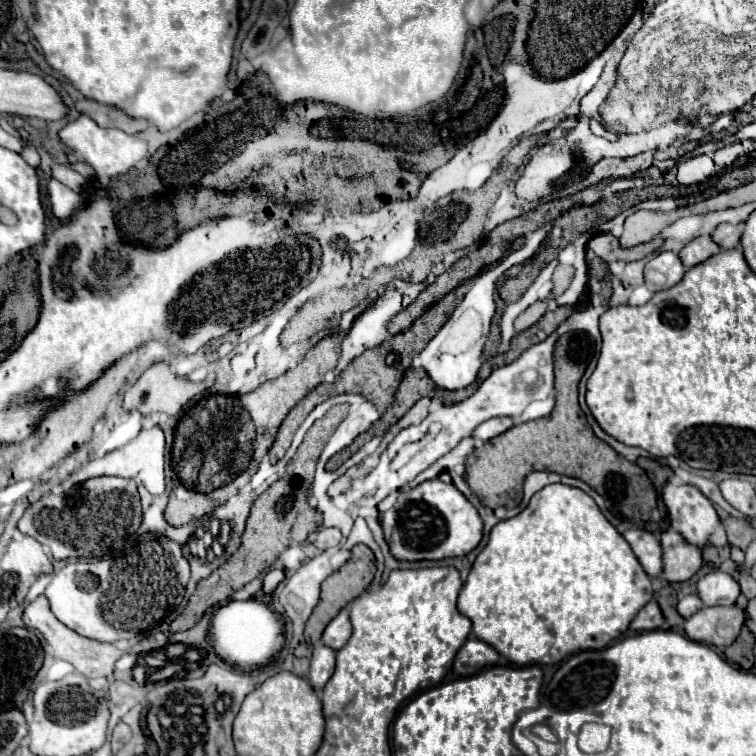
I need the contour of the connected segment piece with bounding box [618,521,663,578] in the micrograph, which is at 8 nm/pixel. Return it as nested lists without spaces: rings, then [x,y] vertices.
[[[622,521],[618,525],[618,531],[621,536],[629,542],[633,554],[637,556],[637,560],[643,564],[645,572],[651,578],[657,578],[663,570],[663,562],[661,562],[661,544],[659,544],[659,536],[647,532],[645,529],[634,527],[629,521]]]

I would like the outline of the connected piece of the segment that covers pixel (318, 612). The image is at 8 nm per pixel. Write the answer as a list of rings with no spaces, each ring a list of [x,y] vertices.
[[[359,544],[359,546],[353,548],[351,554],[359,554],[359,556],[347,560],[337,572],[333,572],[333,574],[321,584],[321,600],[319,600],[317,608],[313,610],[313,616],[309,618],[307,628],[305,628],[305,640],[307,640],[311,646],[317,646],[317,644],[321,642],[321,634],[323,634],[325,626],[337,616],[337,612],[339,612],[341,608],[345,608],[345,606],[347,606],[351,600],[355,600],[361,592],[365,592],[367,586],[371,584],[373,576],[375,576],[375,560],[373,560],[373,554],[371,554],[371,550],[369,550],[367,546]]]

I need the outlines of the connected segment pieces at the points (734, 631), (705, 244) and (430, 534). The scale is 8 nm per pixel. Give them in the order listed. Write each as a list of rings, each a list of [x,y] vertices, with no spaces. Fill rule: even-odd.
[[[713,606],[713,608],[703,608],[689,620],[685,620],[685,634],[695,642],[725,648],[733,644],[743,624],[745,624],[745,612],[741,608]],[[731,620],[735,620],[735,626],[731,626]]]
[[[699,236],[681,248],[679,258],[685,268],[693,268],[719,252],[721,252],[721,248],[711,240],[711,236]]]
[[[437,478],[425,480],[409,492],[401,492],[397,502],[381,518],[385,542],[397,560],[443,560],[469,554],[483,536],[483,522],[473,504],[453,486]]]

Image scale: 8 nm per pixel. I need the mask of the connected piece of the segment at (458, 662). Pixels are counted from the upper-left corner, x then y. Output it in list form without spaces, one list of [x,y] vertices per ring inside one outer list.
[[[469,638],[453,660],[453,672],[459,676],[473,676],[483,668],[497,664],[497,660],[499,660],[499,654],[495,648],[491,648],[489,644],[477,638]]]

